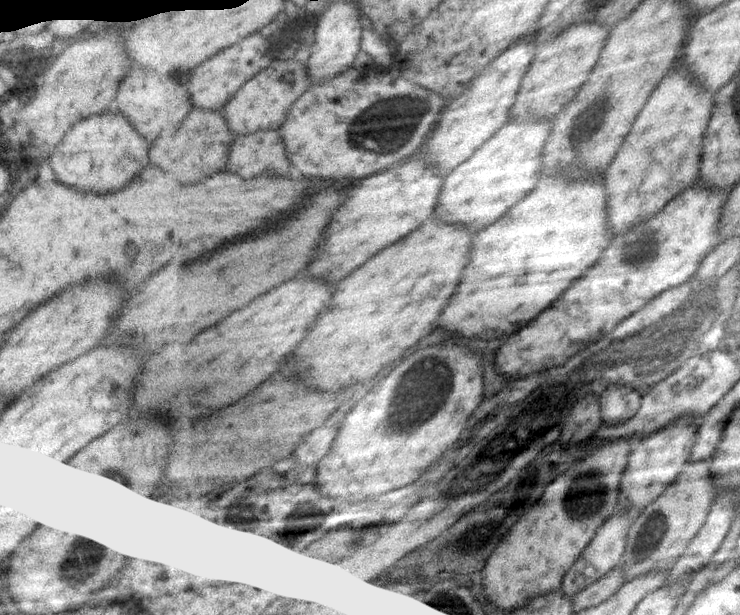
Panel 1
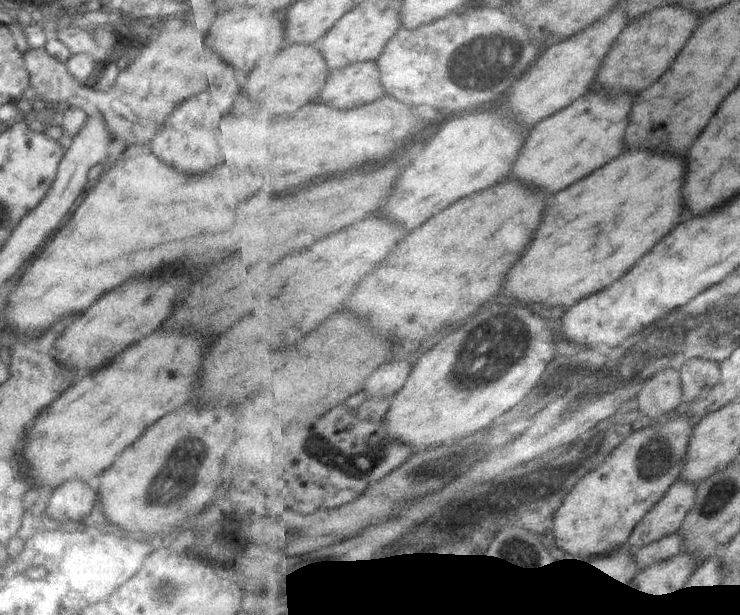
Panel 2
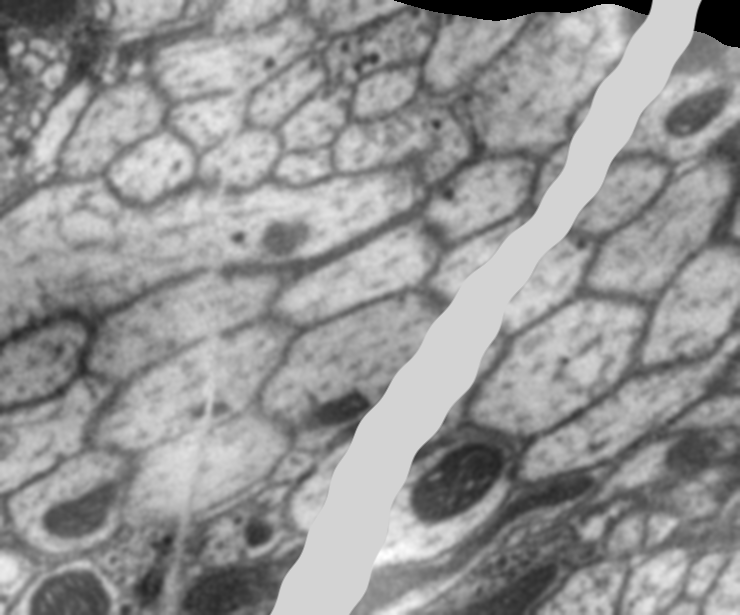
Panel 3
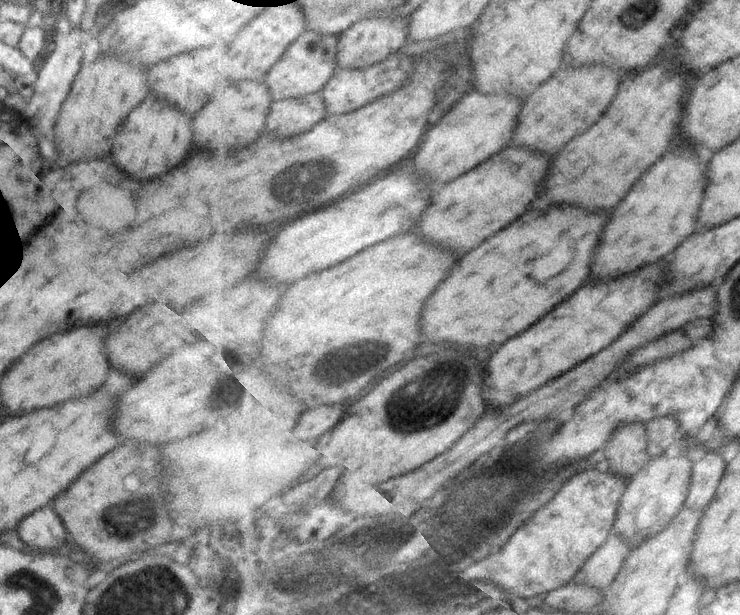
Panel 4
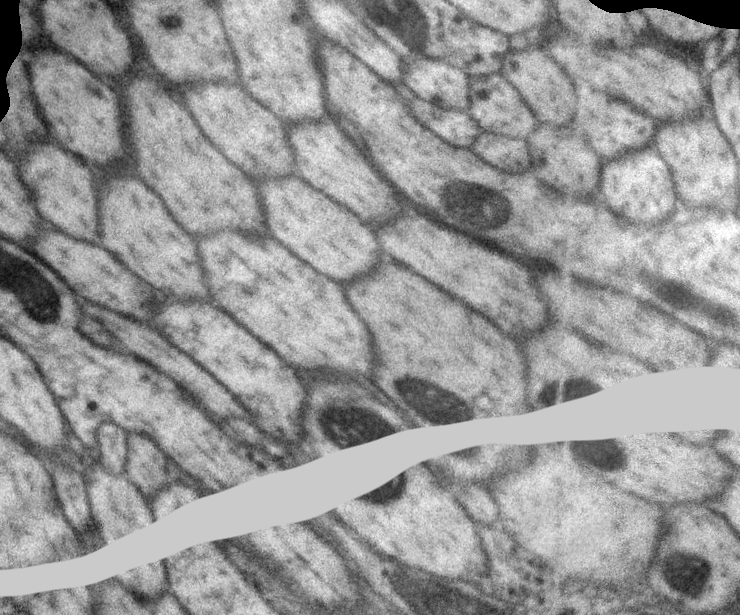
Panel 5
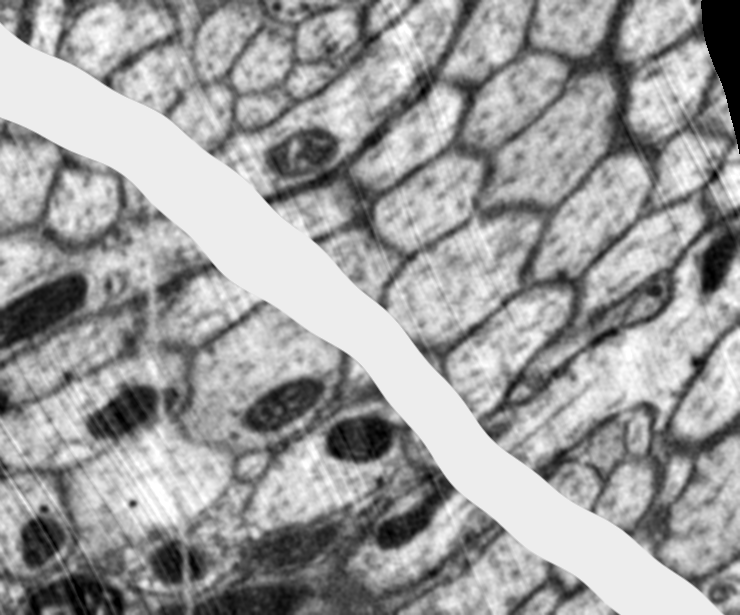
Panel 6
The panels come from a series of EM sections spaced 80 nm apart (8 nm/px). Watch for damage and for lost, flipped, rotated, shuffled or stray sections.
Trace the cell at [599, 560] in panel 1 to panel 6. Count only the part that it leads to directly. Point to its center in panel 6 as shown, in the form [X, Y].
[535, 613]

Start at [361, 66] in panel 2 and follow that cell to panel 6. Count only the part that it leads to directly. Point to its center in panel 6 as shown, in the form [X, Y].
[254, 112]

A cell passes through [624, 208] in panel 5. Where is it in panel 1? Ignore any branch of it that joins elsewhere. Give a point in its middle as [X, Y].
[99, 154]

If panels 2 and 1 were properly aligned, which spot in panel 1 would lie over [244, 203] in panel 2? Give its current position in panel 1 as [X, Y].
[155, 276]

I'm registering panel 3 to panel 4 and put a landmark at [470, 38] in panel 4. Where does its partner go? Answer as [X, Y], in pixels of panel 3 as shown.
[471, 102]

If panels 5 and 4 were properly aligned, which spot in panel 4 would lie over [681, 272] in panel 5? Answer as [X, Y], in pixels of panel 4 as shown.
[103, 239]

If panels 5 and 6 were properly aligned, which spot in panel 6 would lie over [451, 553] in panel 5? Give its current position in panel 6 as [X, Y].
[288, 496]

